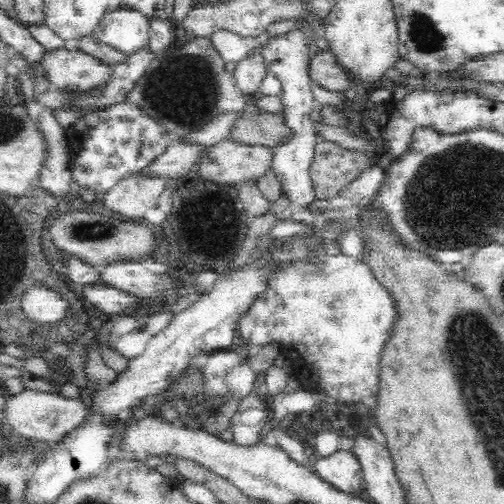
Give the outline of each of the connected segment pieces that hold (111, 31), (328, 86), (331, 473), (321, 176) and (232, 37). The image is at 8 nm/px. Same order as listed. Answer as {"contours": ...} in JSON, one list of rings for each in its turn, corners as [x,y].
{"contours":[[[[127,7],[112,8],[98,20],[93,34],[100,42],[129,57],[146,47],[149,24],[141,12]]],[[[317,49],[308,56],[306,75],[312,85],[319,85],[330,92],[344,91],[348,88],[348,81],[340,65],[336,64],[334,55],[329,49]]],[[[336,450],[326,457],[320,457],[313,470],[326,482],[348,494],[358,494],[362,489],[363,472],[360,460],[354,453]]],[[[318,141],[315,146],[313,162],[310,168],[310,177],[316,191],[316,199],[336,197],[348,184],[358,180],[370,168],[388,169],[392,154],[378,154],[365,150],[347,149],[332,141]]],[[[212,28],[206,36],[218,57],[226,62],[242,60],[254,44],[254,37],[240,37],[227,28]]]]}

